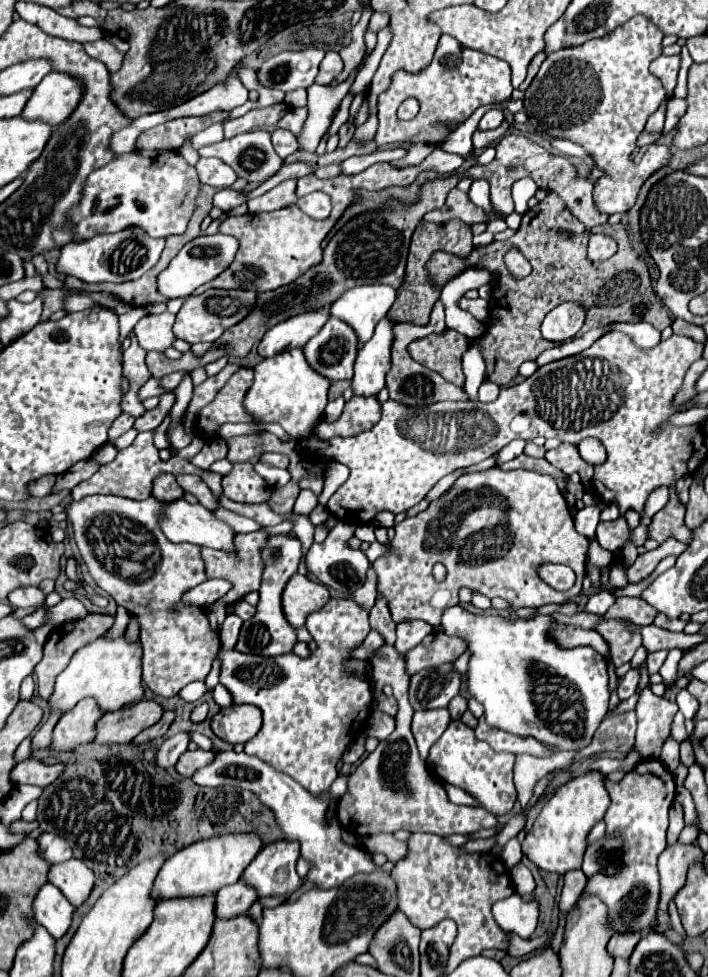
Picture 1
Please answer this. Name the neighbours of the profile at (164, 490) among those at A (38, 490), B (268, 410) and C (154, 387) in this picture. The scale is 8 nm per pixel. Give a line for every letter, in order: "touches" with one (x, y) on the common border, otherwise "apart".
A: apart
B: apart
C: apart

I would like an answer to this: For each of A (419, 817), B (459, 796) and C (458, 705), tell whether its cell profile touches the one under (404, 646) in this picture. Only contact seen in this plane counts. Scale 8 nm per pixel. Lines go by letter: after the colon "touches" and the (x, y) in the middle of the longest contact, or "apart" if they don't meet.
A: touches (397, 651)
B: apart
C: apart

